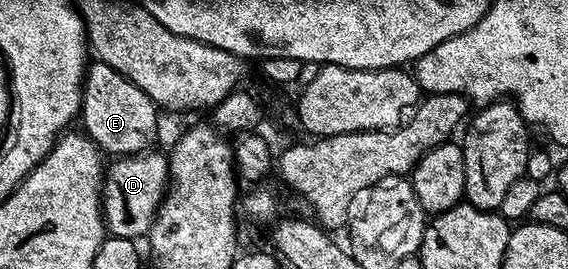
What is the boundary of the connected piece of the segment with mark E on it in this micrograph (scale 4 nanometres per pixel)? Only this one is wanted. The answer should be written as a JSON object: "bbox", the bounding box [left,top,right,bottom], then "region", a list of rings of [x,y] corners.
{"bbox":[80,60,160,156],"region":[[[97,60],[86,68],[82,84],[82,109],[80,111],[81,129],[98,145],[98,149],[110,156],[129,156],[151,149],[154,133],[158,126],[154,117],[160,114],[159,107],[132,80],[120,76],[116,68]]]}

